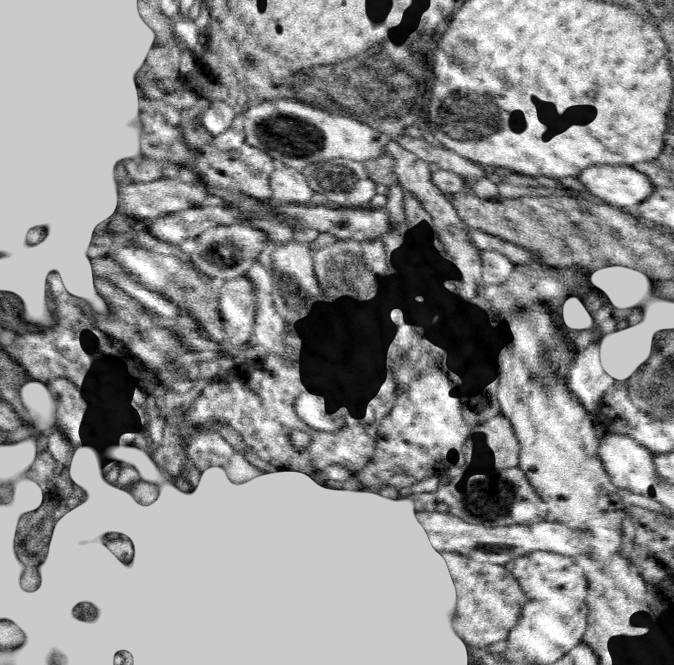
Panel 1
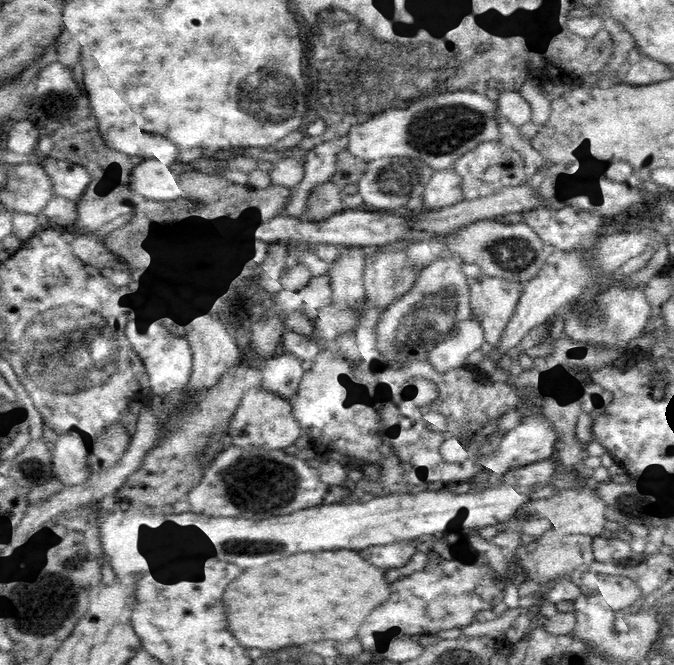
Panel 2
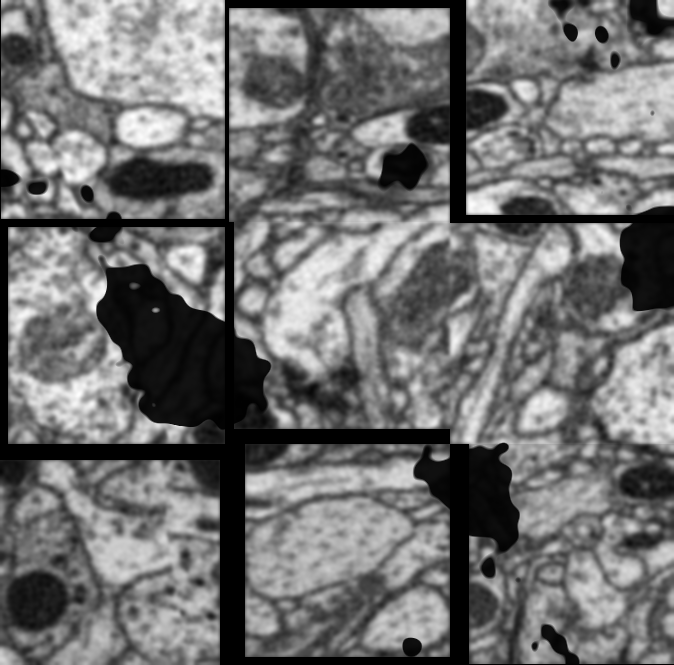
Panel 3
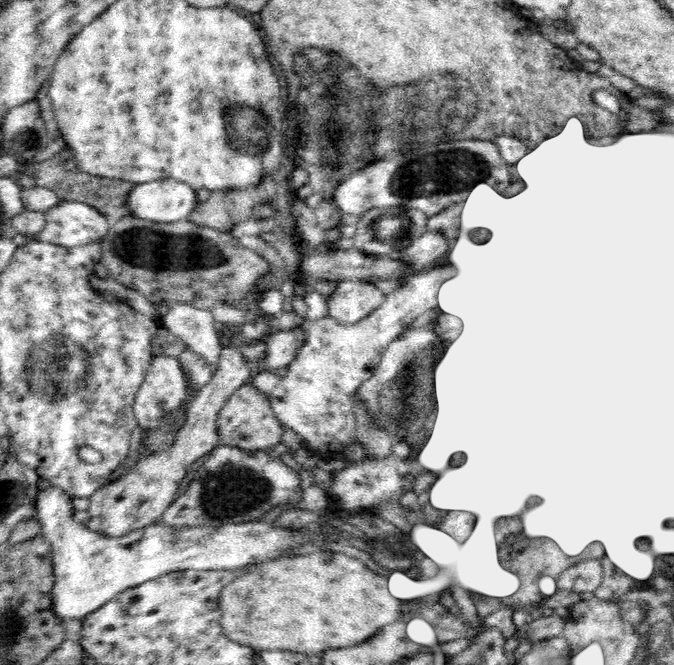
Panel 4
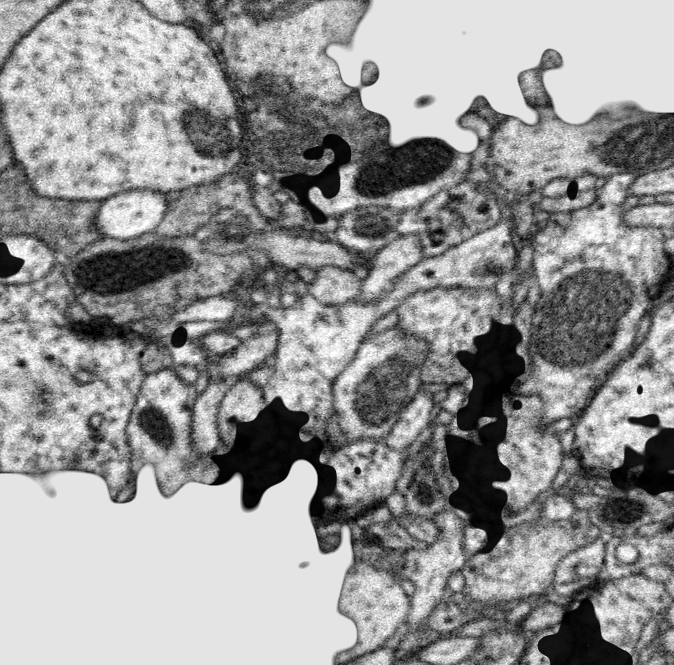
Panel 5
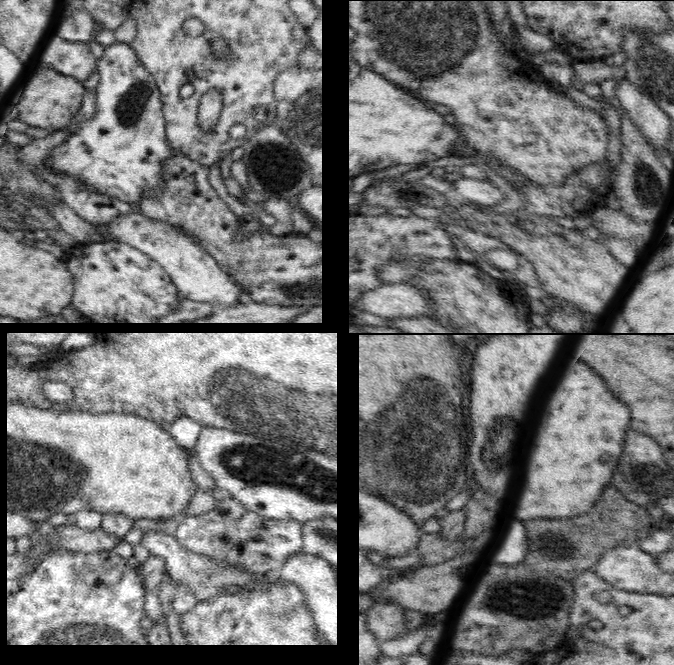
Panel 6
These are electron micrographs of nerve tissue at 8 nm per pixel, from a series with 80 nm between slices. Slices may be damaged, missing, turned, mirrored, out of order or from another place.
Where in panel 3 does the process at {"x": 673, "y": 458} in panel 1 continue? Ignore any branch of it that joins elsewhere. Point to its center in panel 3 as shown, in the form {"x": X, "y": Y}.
{"x": 119, "y": 545}

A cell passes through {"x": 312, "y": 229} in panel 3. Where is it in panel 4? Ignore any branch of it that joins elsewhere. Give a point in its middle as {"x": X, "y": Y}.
{"x": 283, "y": 346}

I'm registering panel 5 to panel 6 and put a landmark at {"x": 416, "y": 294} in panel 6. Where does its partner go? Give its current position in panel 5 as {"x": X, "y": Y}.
{"x": 656, "y": 609}

